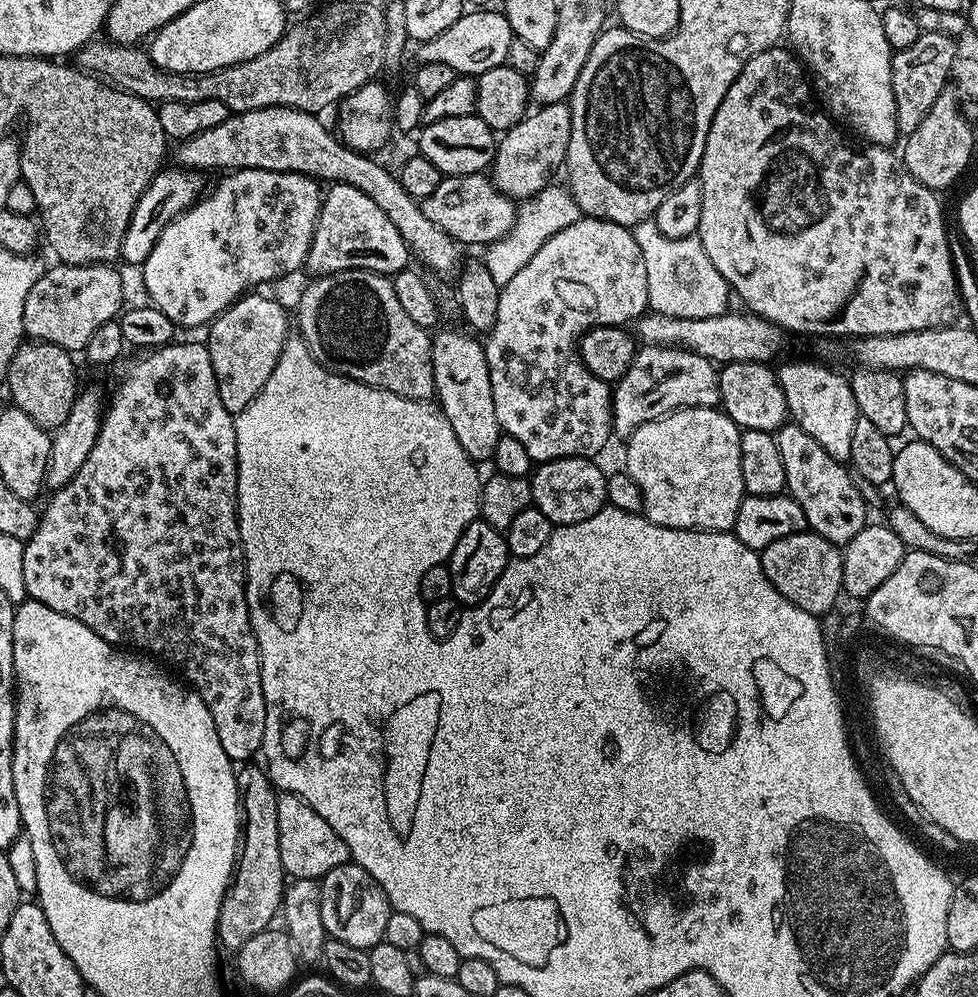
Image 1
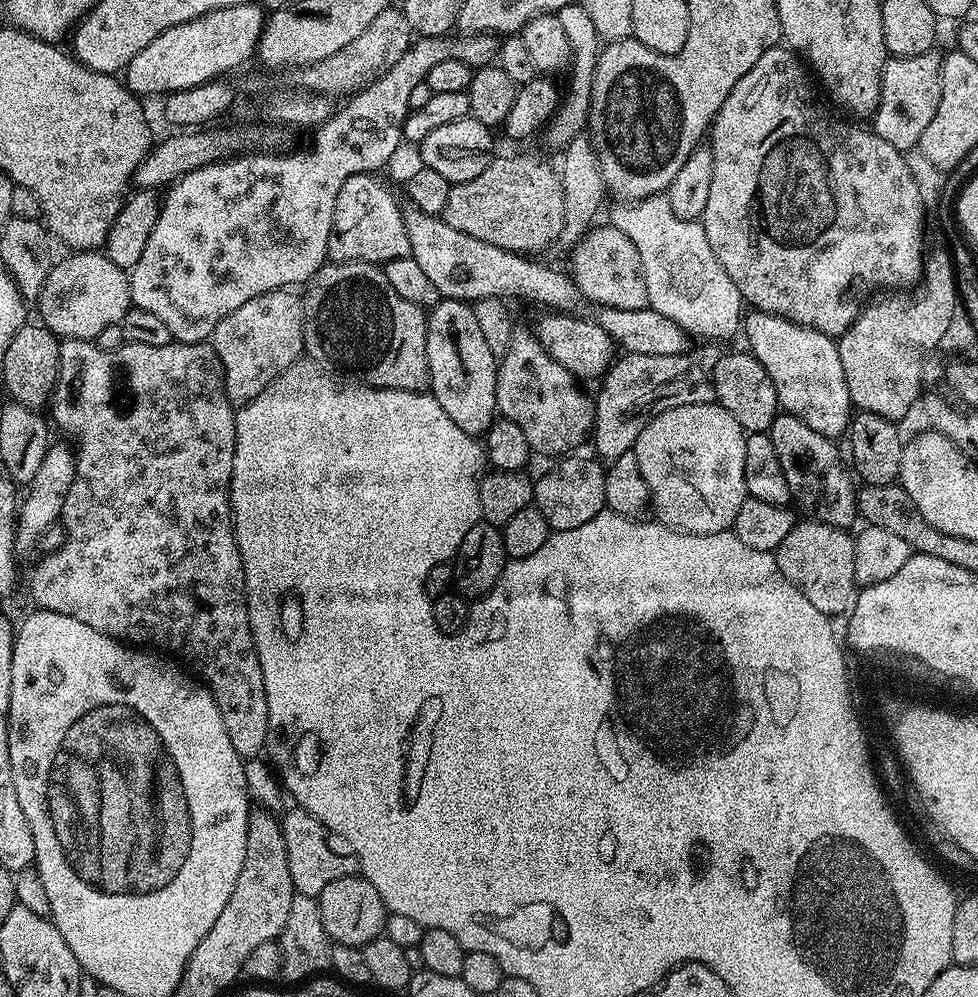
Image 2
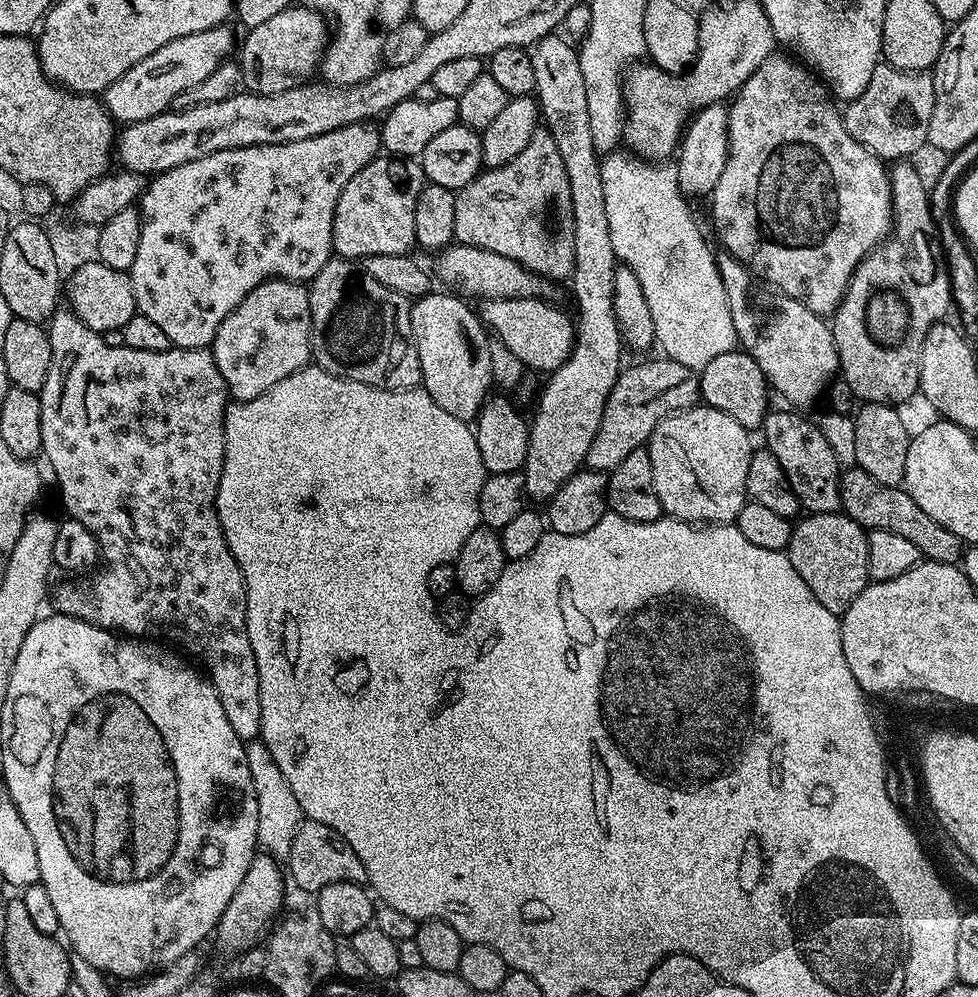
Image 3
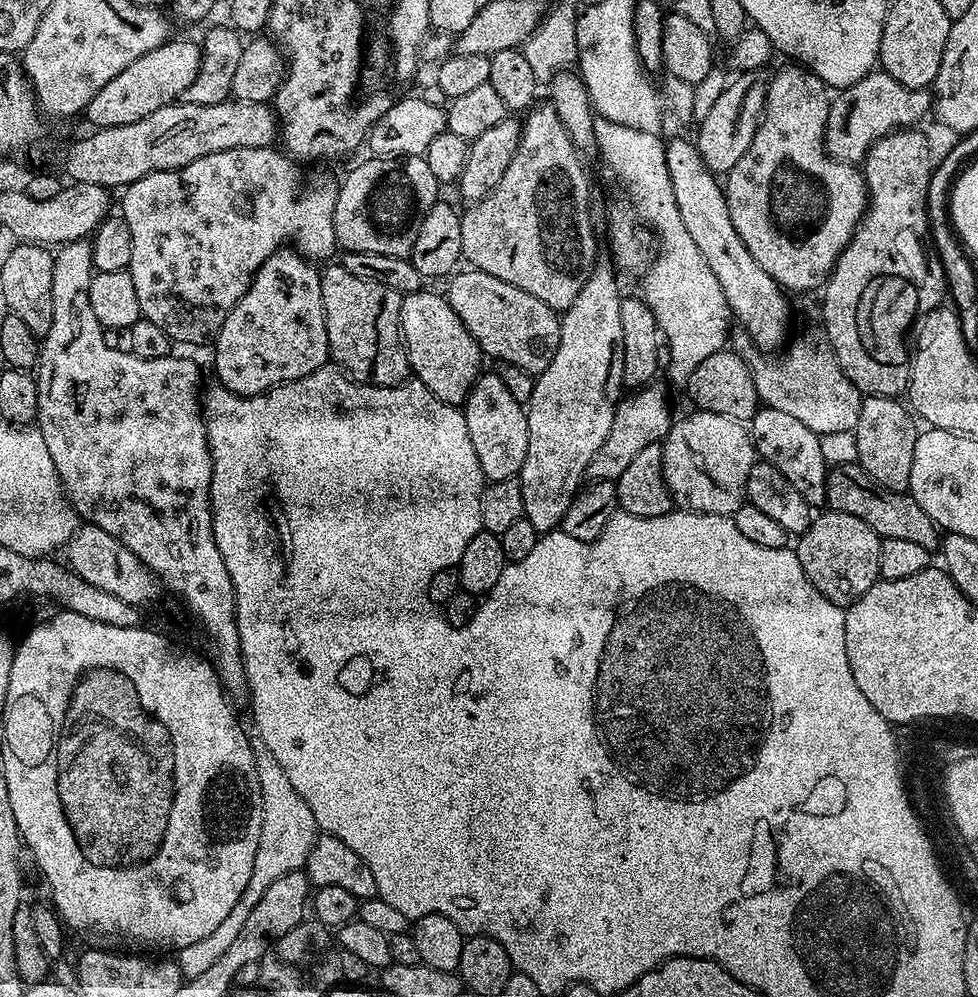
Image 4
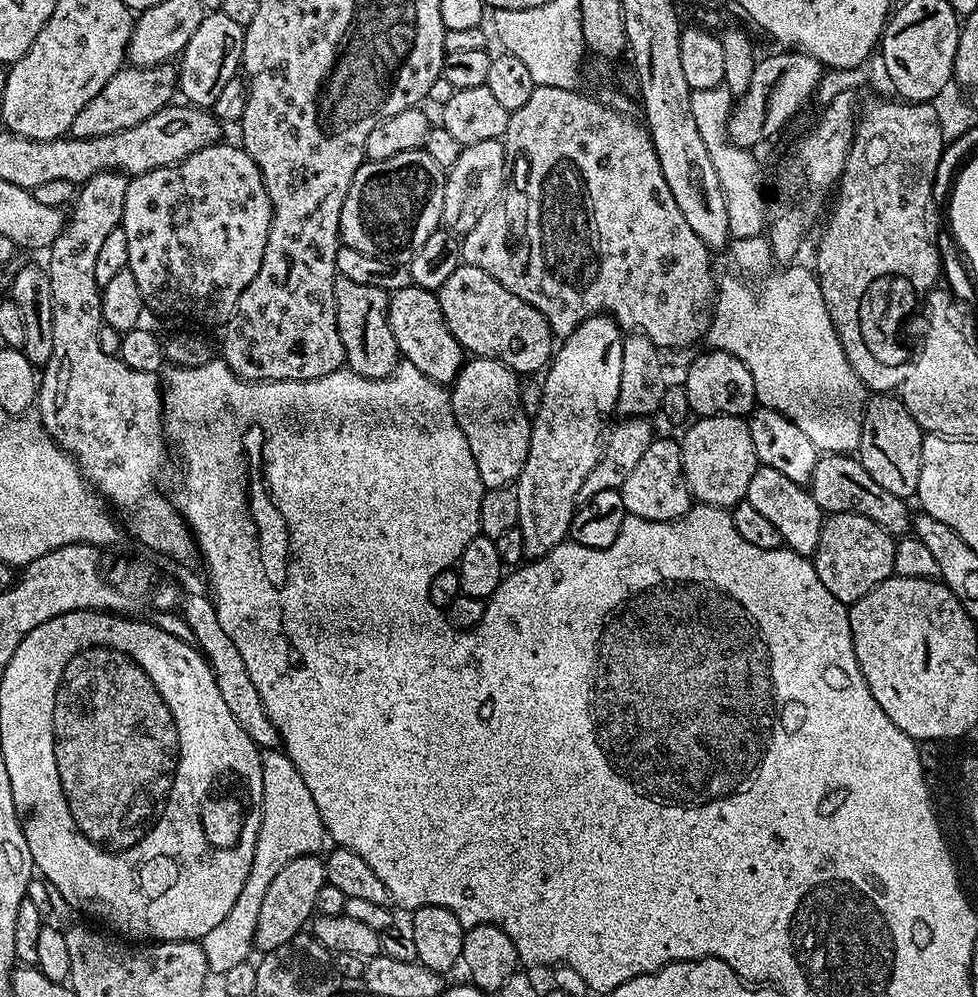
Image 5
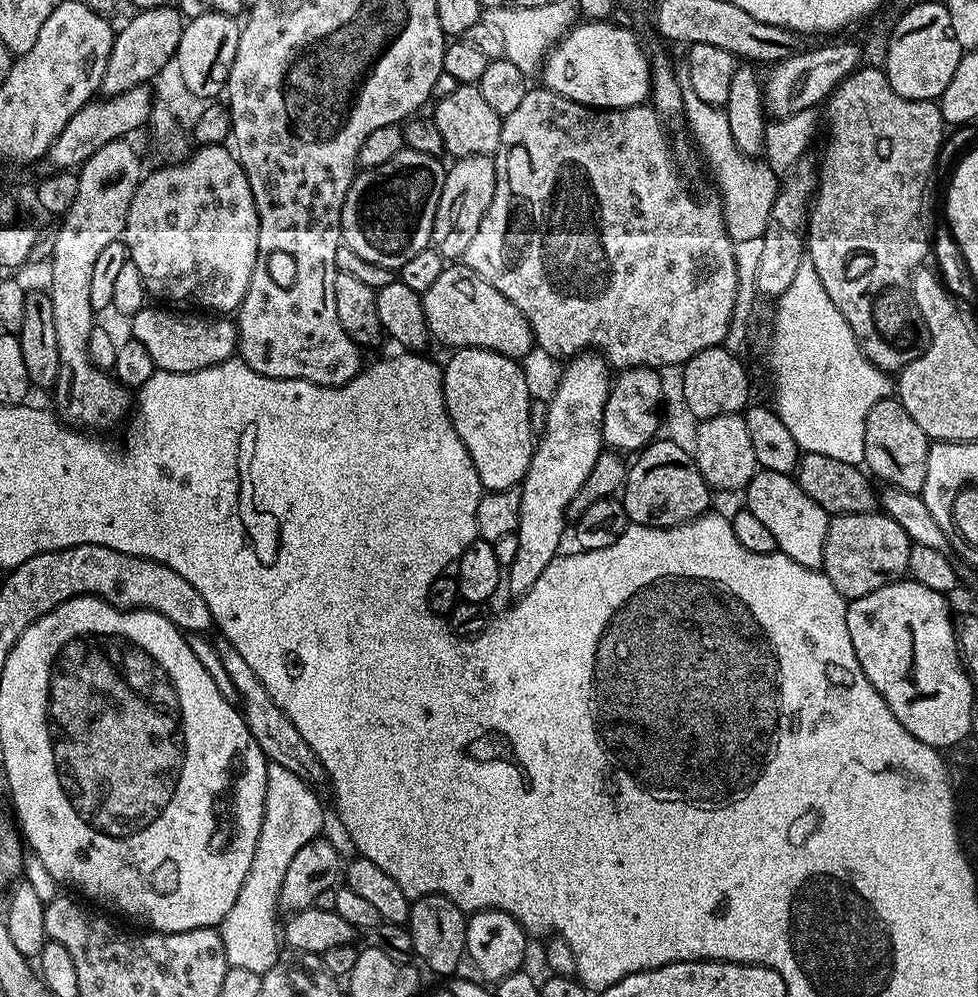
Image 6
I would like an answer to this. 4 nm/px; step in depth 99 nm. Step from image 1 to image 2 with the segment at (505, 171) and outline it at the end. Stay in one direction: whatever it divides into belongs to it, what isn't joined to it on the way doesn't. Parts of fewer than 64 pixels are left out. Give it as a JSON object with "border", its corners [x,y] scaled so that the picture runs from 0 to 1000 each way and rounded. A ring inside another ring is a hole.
{"border":[[[587,2],[583,6],[575,6],[575,10],[567,15],[575,30],[579,30],[579,42],[583,42],[585,78],[581,82],[581,96],[579,92],[575,107],[564,115],[563,120],[555,129],[554,136],[560,139],[562,147],[576,150],[587,137],[594,135],[600,129],[603,94],[607,86],[607,70],[611,66],[611,58],[616,51],[616,38],[609,32],[607,18],[603,18],[601,9],[596,3]]]}

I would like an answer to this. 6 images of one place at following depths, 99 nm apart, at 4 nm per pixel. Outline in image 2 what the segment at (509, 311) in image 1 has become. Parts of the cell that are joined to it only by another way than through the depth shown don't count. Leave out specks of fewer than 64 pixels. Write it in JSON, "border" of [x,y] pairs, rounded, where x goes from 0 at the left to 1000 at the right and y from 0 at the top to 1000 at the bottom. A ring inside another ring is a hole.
{"border":[[[625,227],[598,232],[584,250],[583,276],[600,301],[607,305],[628,307],[632,311],[652,311],[664,308],[661,279],[648,244]],[[529,332],[521,343],[521,351],[510,358],[507,371],[507,411],[514,420],[526,423],[538,435],[538,443],[545,454],[573,459],[585,455],[596,441],[605,436],[609,411],[604,396],[597,397],[590,378],[571,367],[543,332]]]}

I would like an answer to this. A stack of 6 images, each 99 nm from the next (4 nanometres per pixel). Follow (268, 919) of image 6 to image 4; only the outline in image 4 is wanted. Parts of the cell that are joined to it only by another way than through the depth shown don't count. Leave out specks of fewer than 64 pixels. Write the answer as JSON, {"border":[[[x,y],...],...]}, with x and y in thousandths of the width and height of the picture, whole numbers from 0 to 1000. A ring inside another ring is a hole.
{"border":[[[264,737],[257,739],[258,755],[260,756],[260,768],[264,772],[264,788],[268,792],[268,837],[264,837],[264,857],[260,857],[260,873],[256,877],[256,885],[252,885],[252,893],[247,893],[247,901],[227,921],[227,925],[216,937],[211,937],[211,941],[206,941],[203,945],[194,945],[194,949],[183,952],[182,966],[185,980],[197,983],[202,981],[210,973],[215,973],[231,953],[243,941],[247,929],[252,926],[252,921],[256,921],[256,913],[264,909],[264,901],[272,897],[272,889],[280,885],[283,881],[288,881],[288,877],[302,875],[310,872],[315,865],[315,858],[321,849],[325,838],[323,821],[313,808],[313,803],[305,797],[305,792],[292,780],[292,775],[284,765],[284,760],[280,760],[280,755],[268,744]]]}

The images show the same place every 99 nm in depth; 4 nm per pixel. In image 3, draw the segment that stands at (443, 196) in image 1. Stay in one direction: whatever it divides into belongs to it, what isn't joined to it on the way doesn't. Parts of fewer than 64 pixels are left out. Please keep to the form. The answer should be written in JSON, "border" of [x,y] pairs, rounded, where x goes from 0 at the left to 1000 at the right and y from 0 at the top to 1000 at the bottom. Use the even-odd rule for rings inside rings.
{"border":[[[549,130],[546,138],[542,138],[542,146],[538,146],[538,150],[534,150],[534,154],[530,154],[530,158],[526,158],[526,162],[517,162],[517,166],[512,169],[500,169],[492,172],[491,176],[483,180],[476,188],[466,193],[464,235],[466,236],[465,244],[485,247],[505,255],[513,255],[513,259],[521,259],[535,267],[539,273],[546,273],[558,281],[572,283],[572,281],[580,282],[584,278],[587,267],[587,203],[583,199],[583,179],[579,179],[579,166],[575,166],[575,154],[571,154],[571,146],[566,146],[564,135],[558,130]]]}

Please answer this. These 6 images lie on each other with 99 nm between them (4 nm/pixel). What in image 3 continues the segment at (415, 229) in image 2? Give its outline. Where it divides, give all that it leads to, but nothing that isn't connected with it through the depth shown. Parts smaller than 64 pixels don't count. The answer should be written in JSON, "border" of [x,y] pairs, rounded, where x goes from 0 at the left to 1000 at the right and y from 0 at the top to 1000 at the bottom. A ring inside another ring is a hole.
{"border":[[[465,243],[450,250],[446,261],[445,276],[455,281],[457,288],[463,294],[474,299],[491,297],[492,302],[508,301],[509,299],[549,299],[559,298],[560,292],[566,289],[565,282],[549,277],[546,273],[539,273],[530,263],[521,259],[513,259],[513,255],[505,255],[499,251],[467,245]]]}

